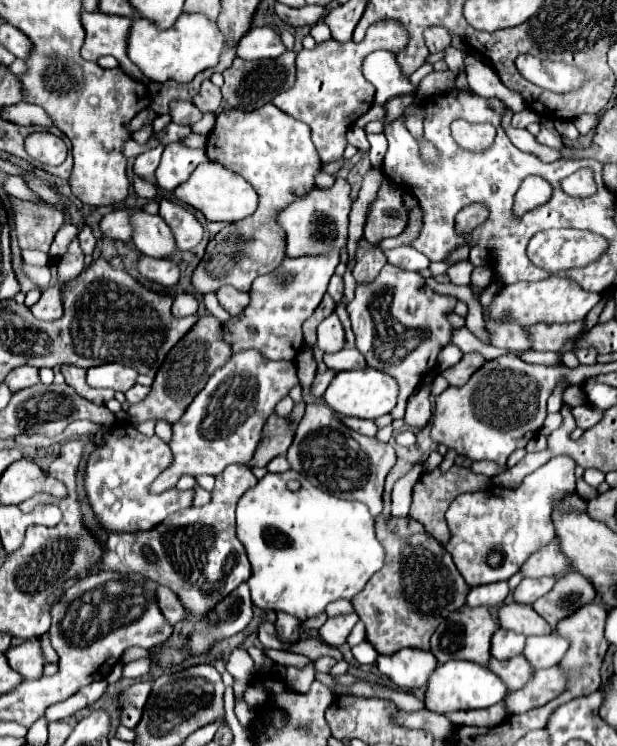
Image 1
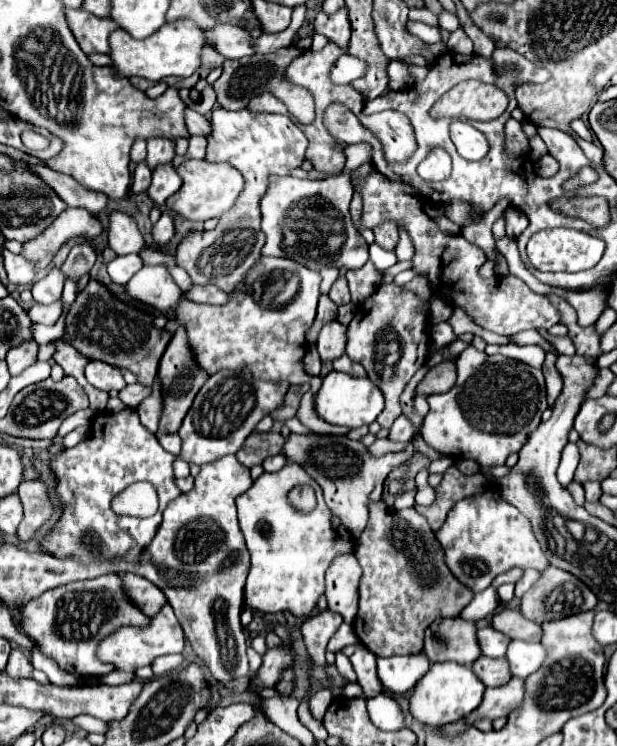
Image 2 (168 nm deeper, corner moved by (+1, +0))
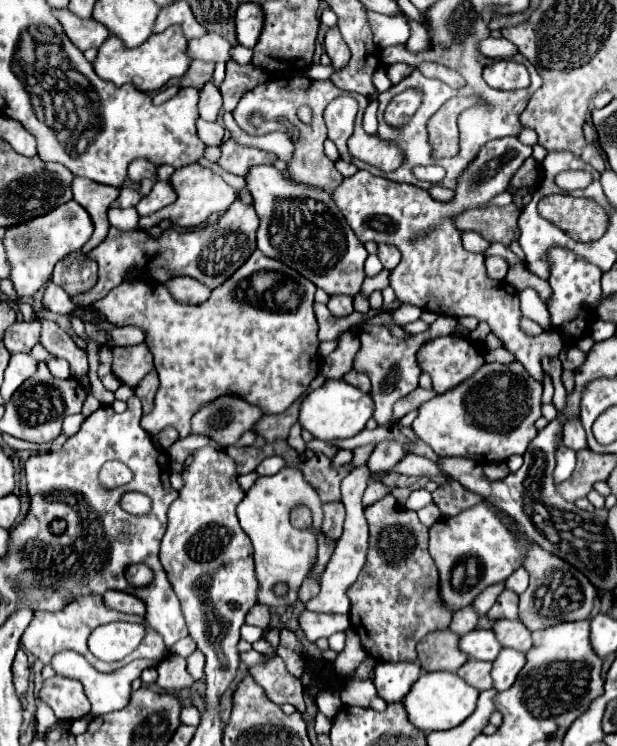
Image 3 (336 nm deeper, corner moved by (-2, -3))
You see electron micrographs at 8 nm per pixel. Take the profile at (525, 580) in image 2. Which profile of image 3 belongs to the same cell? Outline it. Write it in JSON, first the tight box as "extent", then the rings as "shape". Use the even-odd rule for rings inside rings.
{"extent":[504,568,528,594],"shape":[[[518,568],[516,572],[512,572],[512,576],[508,576],[508,580],[504,584],[506,584],[506,588],[514,590],[516,594],[522,594],[528,588],[528,572],[524,568]]]}

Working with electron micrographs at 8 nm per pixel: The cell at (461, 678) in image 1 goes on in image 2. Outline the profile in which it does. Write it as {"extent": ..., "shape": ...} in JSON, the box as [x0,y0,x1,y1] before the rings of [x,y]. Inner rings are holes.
{"extent":[411,661,487,727],"shape":[[[453,661],[431,663],[429,671],[415,685],[415,691],[411,695],[411,715],[419,723],[427,723],[427,725],[435,725],[435,727],[459,721],[481,705],[485,689],[487,687],[471,671],[471,667],[465,667],[465,665],[459,665],[459,663],[453,663]]]}

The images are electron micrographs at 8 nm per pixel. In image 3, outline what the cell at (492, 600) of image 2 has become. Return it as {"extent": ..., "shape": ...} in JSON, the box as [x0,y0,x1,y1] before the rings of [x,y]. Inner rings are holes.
{"extent":[450,606,478,636],"shape":[[[466,606],[466,608],[458,610],[458,612],[454,612],[450,630],[456,632],[458,636],[464,636],[464,634],[468,634],[470,630],[476,628],[476,622],[478,622],[478,614],[476,614],[472,608]]]}

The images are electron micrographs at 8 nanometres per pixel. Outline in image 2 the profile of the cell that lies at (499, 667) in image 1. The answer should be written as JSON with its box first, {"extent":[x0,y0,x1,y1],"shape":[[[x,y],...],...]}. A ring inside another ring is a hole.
{"extent":[471,657,511,687],"shape":[[[479,657],[471,669],[477,673],[477,677],[487,685],[487,687],[501,687],[507,685],[511,679],[509,665],[505,659],[491,659],[491,657]]]}

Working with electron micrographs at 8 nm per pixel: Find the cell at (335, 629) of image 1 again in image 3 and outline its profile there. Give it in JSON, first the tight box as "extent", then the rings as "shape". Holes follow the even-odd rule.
{"extent":[298,610,350,642],"shape":[[[302,610],[298,620],[300,620],[300,628],[304,630],[310,642],[316,642],[318,638],[328,638],[334,632],[344,632],[350,626],[348,616],[320,614],[320,612],[310,612],[310,610]]]}

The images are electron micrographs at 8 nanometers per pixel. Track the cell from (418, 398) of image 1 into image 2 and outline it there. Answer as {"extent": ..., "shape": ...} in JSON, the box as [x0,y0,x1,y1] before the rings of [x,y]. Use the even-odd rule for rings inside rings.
{"extent":[389,415,415,443],"shape":[[[399,415],[397,421],[391,425],[389,439],[391,441],[403,441],[403,443],[407,443],[407,441],[411,441],[413,435],[415,435],[415,425],[411,423],[411,419],[405,417],[405,415]]]}

